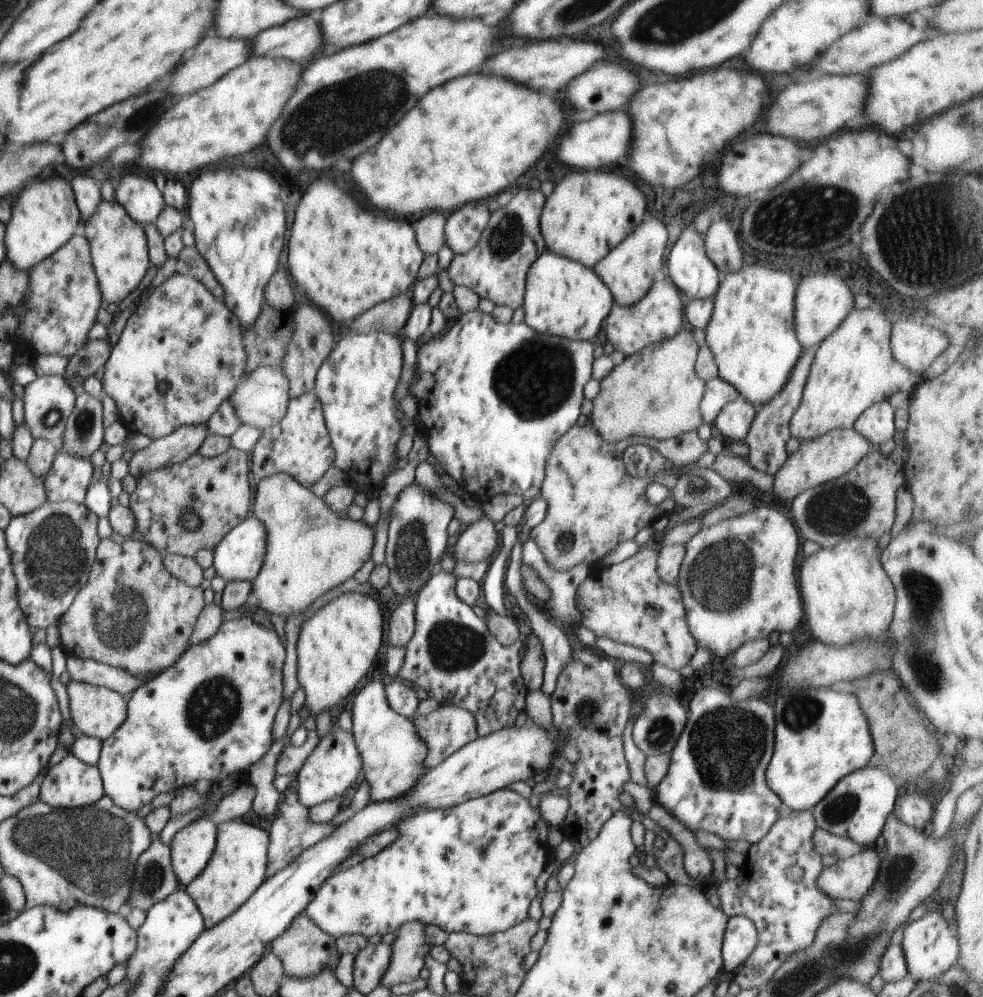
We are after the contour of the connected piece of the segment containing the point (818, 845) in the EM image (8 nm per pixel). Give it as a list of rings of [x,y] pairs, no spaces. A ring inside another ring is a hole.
[[[817,827],[813,834],[813,847],[821,855],[836,856],[839,859],[847,859],[861,852],[864,848],[851,838],[829,833],[827,830]]]

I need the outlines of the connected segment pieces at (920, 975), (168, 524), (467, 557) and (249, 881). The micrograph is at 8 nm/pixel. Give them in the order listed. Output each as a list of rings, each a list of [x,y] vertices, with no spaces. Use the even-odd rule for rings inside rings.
[[[924,914],[919,920],[912,922],[903,932],[902,948],[905,952],[909,975],[918,981],[936,981],[950,966],[954,966],[959,960],[959,939],[950,930],[948,922],[942,915]]]
[[[231,447],[215,457],[205,457],[194,453],[175,465],[166,465],[151,470],[138,478],[137,487],[130,495],[129,509],[135,516],[138,530],[145,542],[152,545],[159,553],[181,554],[185,557],[195,556],[198,550],[214,550],[220,541],[247,516],[250,508],[250,454]],[[191,511],[199,517],[199,527],[195,531],[188,530],[182,523],[183,513]]]
[[[483,516],[469,524],[460,534],[454,546],[453,557],[466,563],[488,560],[498,548],[498,535],[500,534],[494,529],[494,522]]]
[[[253,817],[227,820],[216,826],[216,846],[208,864],[184,887],[200,909],[206,929],[238,910],[266,880],[269,832],[259,827]]]

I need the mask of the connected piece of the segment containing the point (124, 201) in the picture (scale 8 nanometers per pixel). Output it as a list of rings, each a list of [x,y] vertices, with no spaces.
[[[143,172],[122,176],[115,194],[115,200],[142,227],[155,223],[160,211],[165,208],[163,194],[156,187],[153,177]]]

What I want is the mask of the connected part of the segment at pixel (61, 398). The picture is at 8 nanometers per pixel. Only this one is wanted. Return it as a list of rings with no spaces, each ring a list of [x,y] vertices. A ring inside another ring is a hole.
[[[61,375],[37,376],[36,380],[33,380],[24,388],[24,422],[29,426],[31,435],[34,439],[45,438],[60,449],[63,444],[61,440],[63,432],[69,416],[74,410],[78,392],[74,392],[66,377]]]

